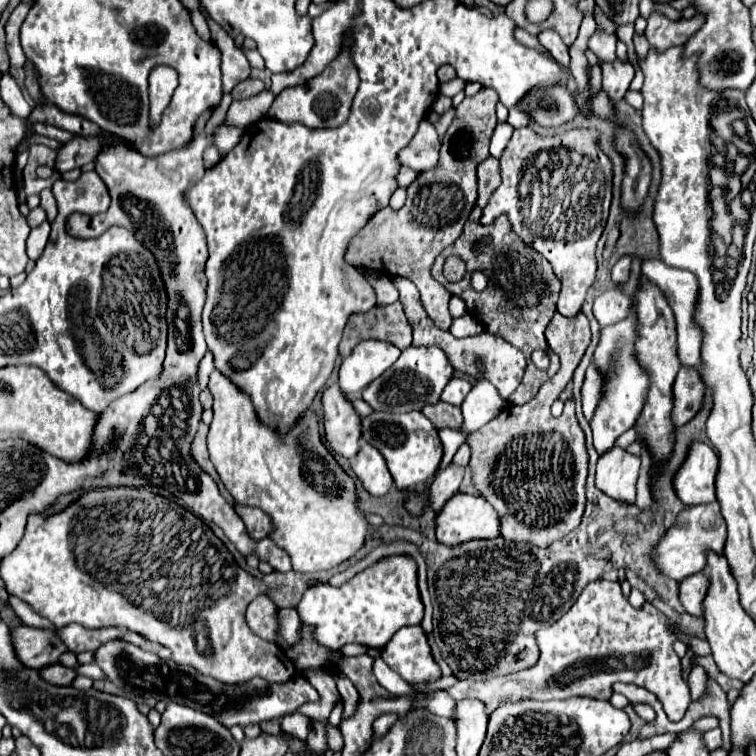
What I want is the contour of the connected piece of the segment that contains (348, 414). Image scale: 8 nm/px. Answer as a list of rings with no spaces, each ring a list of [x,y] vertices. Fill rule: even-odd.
[[[333,384],[325,390],[323,414],[327,446],[345,458],[353,458],[361,440],[361,418],[353,404],[345,398],[339,384]]]

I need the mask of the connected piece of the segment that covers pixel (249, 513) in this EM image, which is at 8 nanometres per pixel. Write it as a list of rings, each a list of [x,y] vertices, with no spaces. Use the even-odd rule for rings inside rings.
[[[237,504],[233,508],[245,522],[247,532],[251,534],[253,540],[261,540],[267,536],[267,532],[273,532],[273,522],[265,512],[257,510],[257,508],[249,508],[249,506],[237,506]]]

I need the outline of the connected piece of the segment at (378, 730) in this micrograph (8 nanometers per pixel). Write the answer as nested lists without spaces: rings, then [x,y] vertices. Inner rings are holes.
[[[381,714],[375,722],[373,722],[373,732],[375,732],[375,736],[383,736],[389,728],[391,728],[391,724],[397,720],[397,714]]]

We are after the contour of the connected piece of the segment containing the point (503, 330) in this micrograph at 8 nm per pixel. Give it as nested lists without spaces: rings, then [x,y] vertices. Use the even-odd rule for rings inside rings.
[[[489,156],[487,160],[483,160],[477,168],[477,178],[479,178],[479,198],[477,198],[477,204],[465,224],[465,230],[463,234],[455,240],[455,244],[451,244],[449,248],[445,248],[433,268],[431,268],[431,274],[437,282],[441,282],[451,294],[459,296],[461,300],[465,300],[467,304],[467,310],[469,314],[477,316],[477,320],[483,322],[485,330],[505,338],[507,342],[511,342],[513,346],[517,346],[519,350],[523,350],[523,354],[527,356],[527,370],[525,370],[525,376],[523,376],[523,382],[519,384],[519,388],[509,396],[509,402],[511,404],[525,404],[529,402],[539,386],[543,382],[547,382],[557,370],[559,370],[559,356],[555,352],[549,350],[547,346],[547,340],[545,340],[545,328],[549,324],[549,320],[553,318],[555,314],[555,306],[557,306],[557,298],[559,298],[559,290],[561,290],[561,284],[557,280],[557,276],[553,274],[553,268],[549,266],[549,262],[537,254],[537,250],[529,244],[525,244],[513,230],[511,226],[483,226],[479,222],[481,214],[483,214],[483,208],[487,206],[487,200],[491,198],[493,190],[497,190],[497,186],[501,184],[501,174],[499,174],[499,160]],[[479,240],[487,240],[485,246],[479,246]],[[449,256],[459,256],[465,264],[467,264],[467,274],[461,282],[449,282],[445,280],[443,276],[443,262],[449,258]],[[473,270],[481,270],[489,284],[483,292],[475,292],[471,288],[471,272]],[[509,300],[513,304],[513,310],[509,310]],[[533,350],[545,350],[551,358],[551,364],[549,368],[545,370],[539,370],[533,366],[531,362],[531,352]]]

